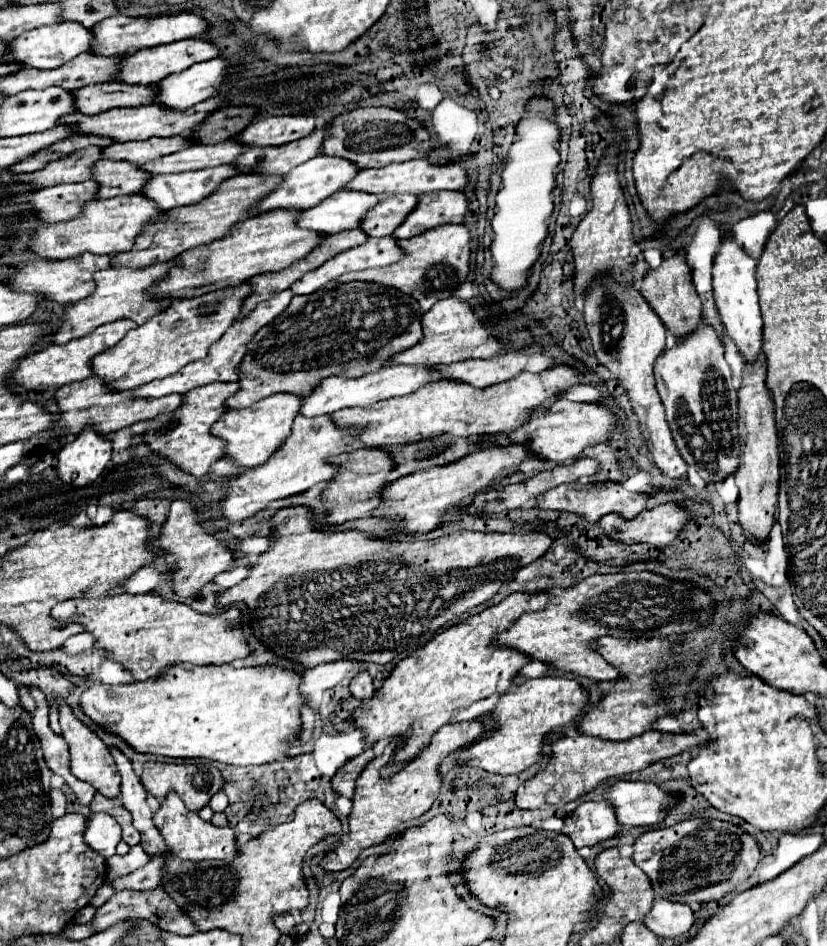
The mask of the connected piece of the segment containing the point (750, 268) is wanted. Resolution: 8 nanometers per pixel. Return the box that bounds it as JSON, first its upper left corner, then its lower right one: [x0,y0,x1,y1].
[714,240,762,362]

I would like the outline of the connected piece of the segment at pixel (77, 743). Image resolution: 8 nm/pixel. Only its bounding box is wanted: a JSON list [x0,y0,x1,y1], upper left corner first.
[60,706,120,798]

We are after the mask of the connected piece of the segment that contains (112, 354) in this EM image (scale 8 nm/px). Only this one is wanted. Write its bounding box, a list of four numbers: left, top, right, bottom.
[90,284,248,392]

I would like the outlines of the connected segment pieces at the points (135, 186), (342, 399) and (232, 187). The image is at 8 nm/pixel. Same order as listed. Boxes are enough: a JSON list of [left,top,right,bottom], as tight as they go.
[[92,160,152,200],[300,366,440,418],[110,174,280,270]]

